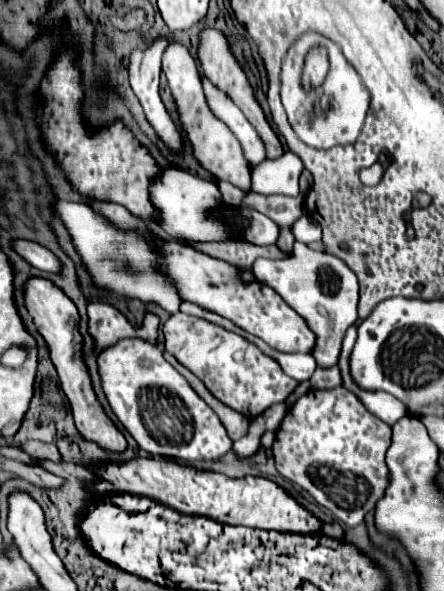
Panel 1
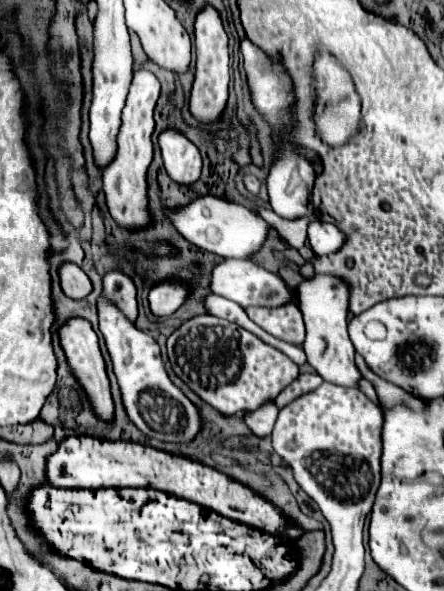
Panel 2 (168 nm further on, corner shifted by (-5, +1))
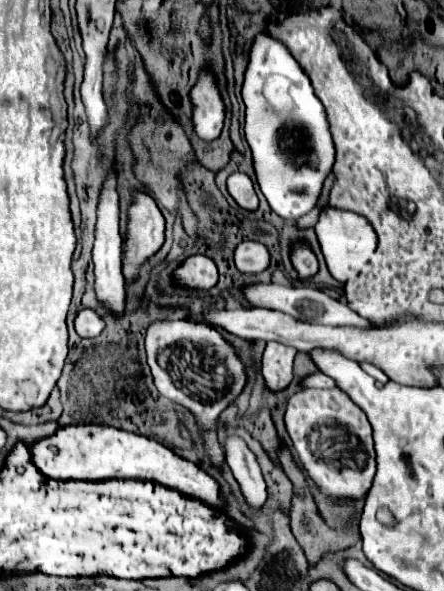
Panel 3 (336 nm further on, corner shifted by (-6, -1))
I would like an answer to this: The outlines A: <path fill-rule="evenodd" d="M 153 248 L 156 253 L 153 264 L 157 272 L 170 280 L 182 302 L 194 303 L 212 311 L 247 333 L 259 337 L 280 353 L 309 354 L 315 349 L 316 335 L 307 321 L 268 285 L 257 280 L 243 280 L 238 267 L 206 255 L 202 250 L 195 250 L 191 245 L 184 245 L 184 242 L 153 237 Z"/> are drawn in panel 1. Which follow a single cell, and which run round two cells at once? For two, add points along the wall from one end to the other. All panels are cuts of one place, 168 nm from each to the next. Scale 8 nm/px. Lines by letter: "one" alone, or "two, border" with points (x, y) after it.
A: one

